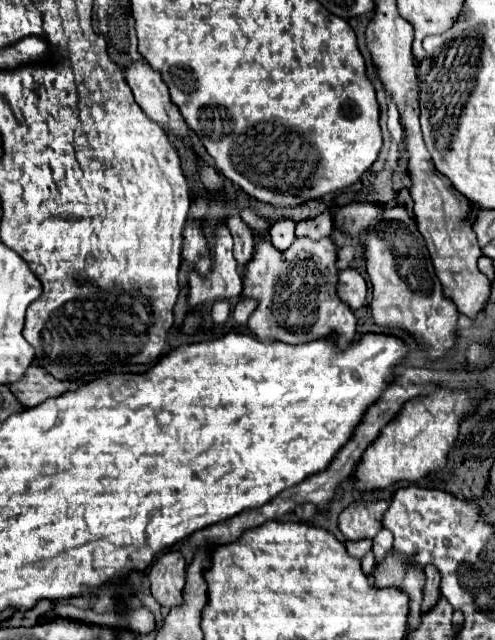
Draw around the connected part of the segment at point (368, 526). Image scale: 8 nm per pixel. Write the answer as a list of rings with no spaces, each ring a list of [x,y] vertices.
[[[385,500],[367,502],[377,506],[361,506],[361,504],[349,504],[339,514],[339,530],[345,534],[347,540],[361,540],[361,538],[373,538],[383,526],[381,516],[387,510]]]

